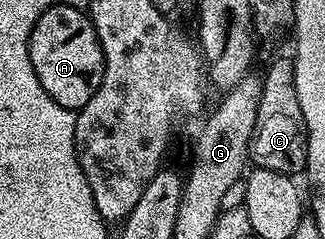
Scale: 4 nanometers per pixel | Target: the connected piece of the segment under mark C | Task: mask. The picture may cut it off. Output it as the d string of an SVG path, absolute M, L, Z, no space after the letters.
M290 56L277 58L262 78L263 90L257 107L255 135L251 138L250 160L261 169L302 174L307 168L307 128L297 99L294 60Z

